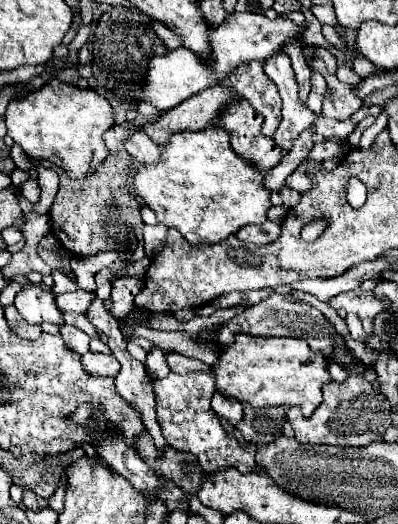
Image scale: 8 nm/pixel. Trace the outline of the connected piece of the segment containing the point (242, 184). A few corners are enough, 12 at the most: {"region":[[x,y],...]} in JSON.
{"region":[[225,128],[183,130],[133,192],[191,244],[263,224],[263,174]]}

